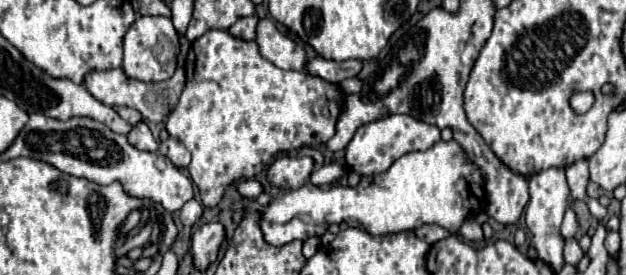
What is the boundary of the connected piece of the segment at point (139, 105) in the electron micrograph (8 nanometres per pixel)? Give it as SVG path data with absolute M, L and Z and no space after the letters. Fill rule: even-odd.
M110 69L110 71L92 71L88 77L86 77L86 83L84 87L98 99L102 101L104 105L110 105L110 107L132 107L136 111L140 111L140 115L146 119L146 121L152 121L152 123L160 123L164 121L172 109L176 107L176 101L180 99L180 93L184 89L184 71L178 69L168 81L160 81L160 83L144 83L144 81L138 81L138 79L130 79L126 77L126 73L122 69Z

